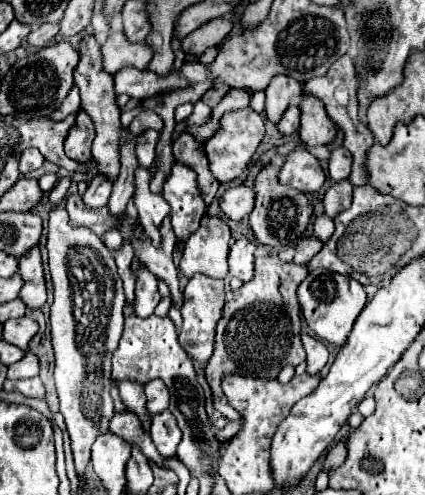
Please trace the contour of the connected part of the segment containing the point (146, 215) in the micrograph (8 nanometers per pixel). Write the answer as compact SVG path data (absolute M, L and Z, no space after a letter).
M138 167L136 169L136 191L134 191L134 201L138 207L138 219L142 223L142 229L146 231L148 239L154 243L154 247L162 247L162 235L160 235L160 225L162 219L168 215L170 205L162 195L152 195L148 189L148 179L150 173L148 169Z

